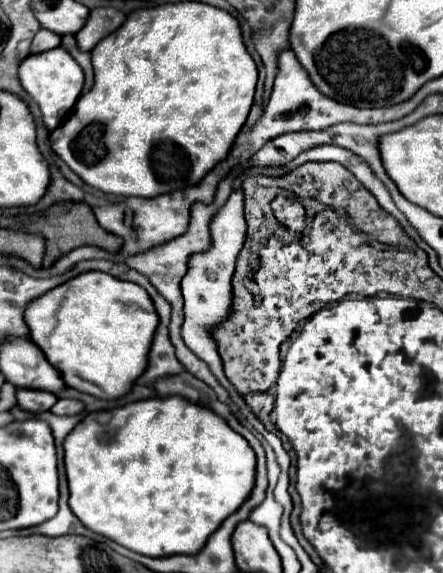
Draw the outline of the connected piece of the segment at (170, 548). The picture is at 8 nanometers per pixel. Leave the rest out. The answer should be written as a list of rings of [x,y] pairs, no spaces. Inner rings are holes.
[[[148,398],[148,400],[138,400],[130,402],[120,408],[112,410],[102,410],[102,412],[92,412],[86,418],[74,426],[74,430],[66,436],[64,442],[64,464],[66,464],[66,476],[68,476],[68,488],[70,488],[70,508],[78,516],[82,524],[86,524],[92,532],[102,534],[138,554],[144,556],[170,556],[170,554],[194,554],[206,544],[206,538],[232,514],[238,510],[238,506],[248,498],[252,486],[254,486],[254,468],[256,468],[256,458],[254,450],[250,450],[250,444],[230,426],[226,426],[226,420],[222,416],[216,416],[212,410],[206,410],[206,406],[194,406],[194,402],[186,402],[186,398]],[[102,432],[114,432],[114,438],[106,444],[98,440],[98,434]]]

